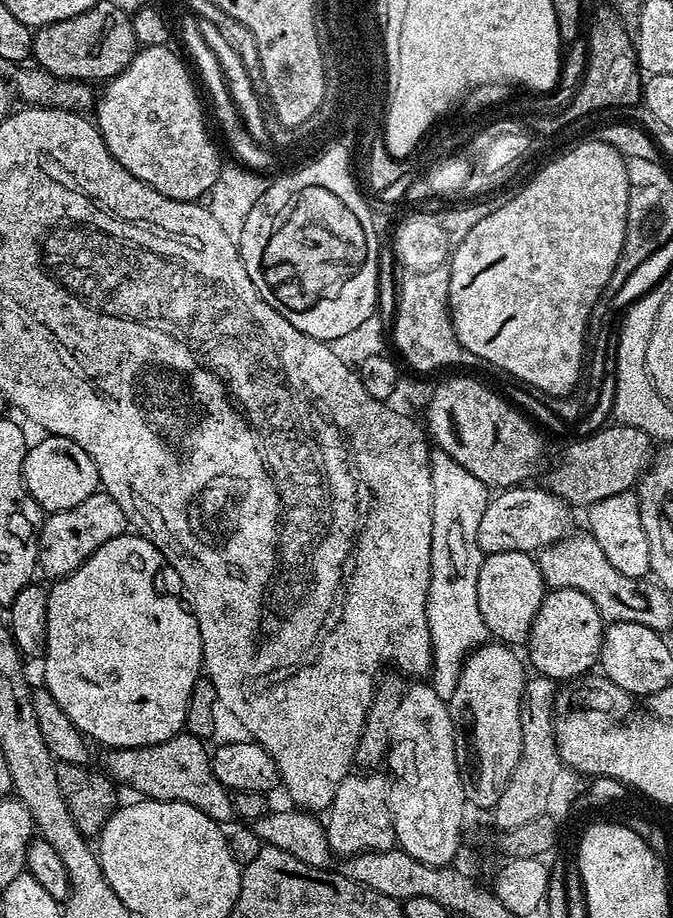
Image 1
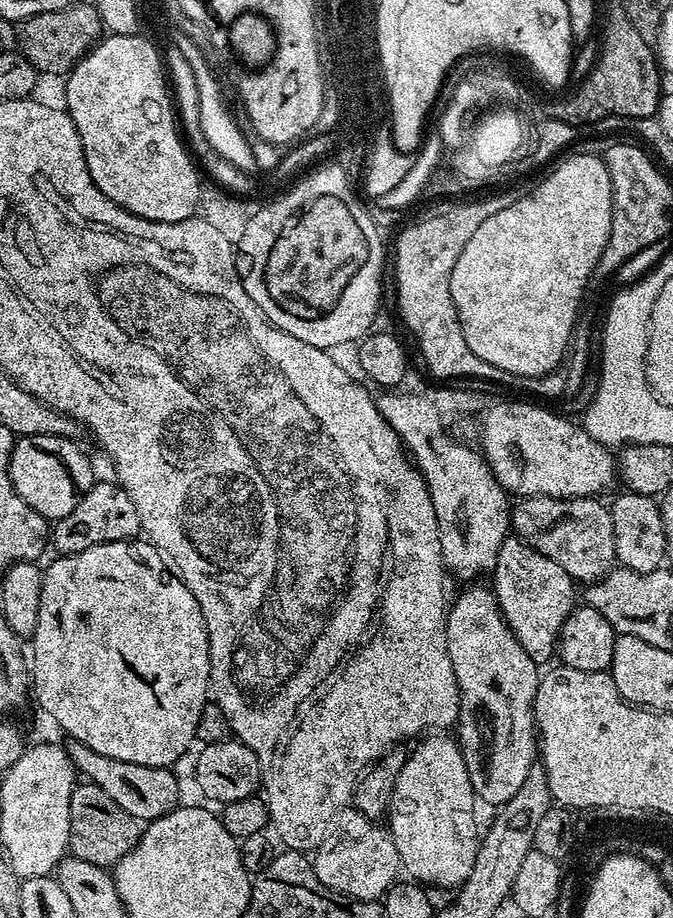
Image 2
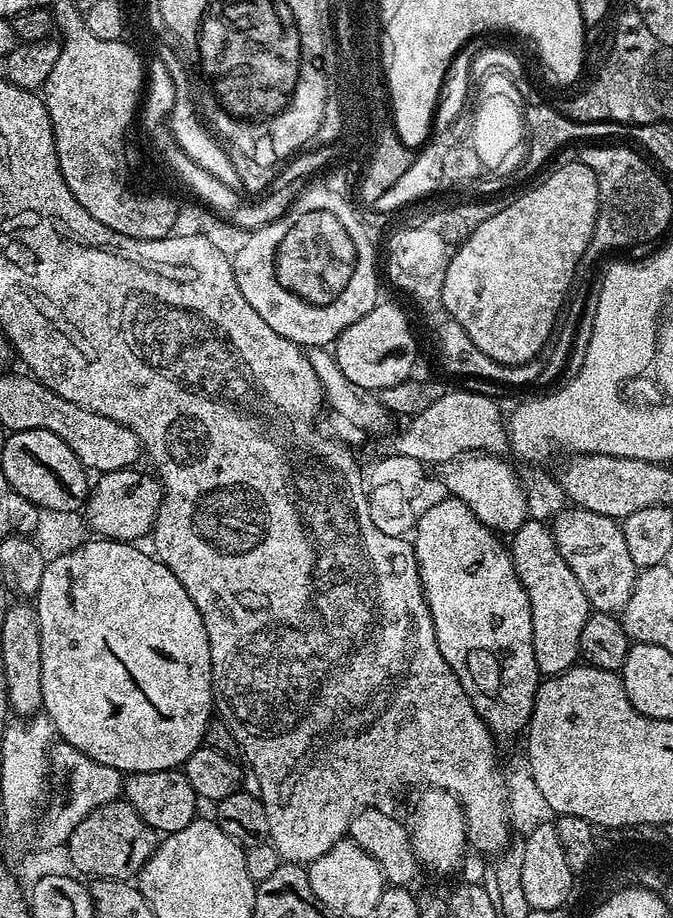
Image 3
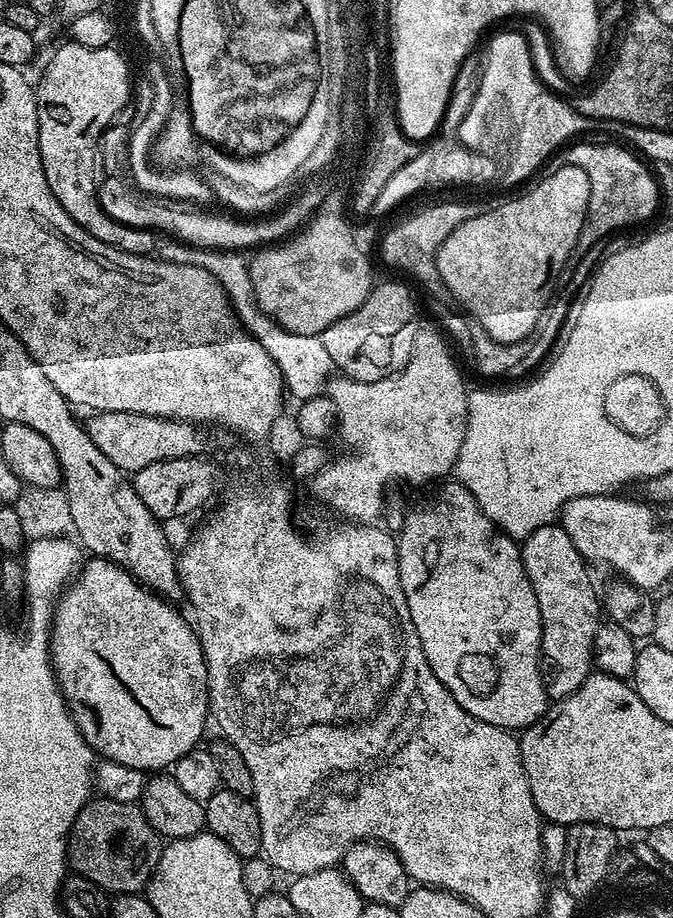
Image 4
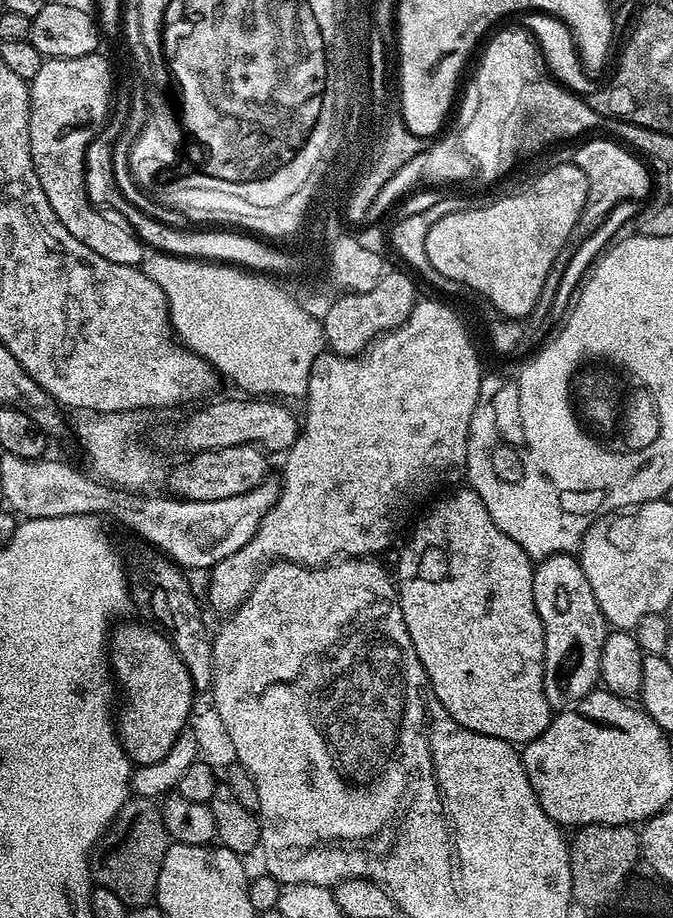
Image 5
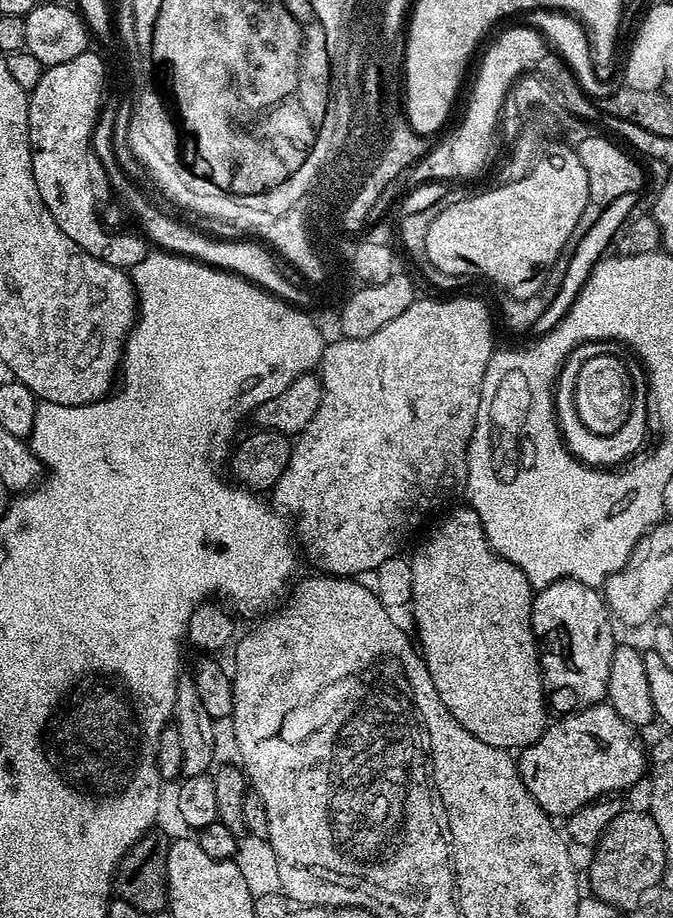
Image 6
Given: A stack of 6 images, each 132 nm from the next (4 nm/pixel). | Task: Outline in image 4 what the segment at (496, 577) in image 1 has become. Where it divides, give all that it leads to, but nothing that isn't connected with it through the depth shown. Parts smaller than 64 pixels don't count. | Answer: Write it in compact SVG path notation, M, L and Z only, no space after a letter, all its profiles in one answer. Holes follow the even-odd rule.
M559 523L547 524L527 536L520 544L520 560L538 598L538 610L542 618L542 675L546 681L549 701L555 702L574 694L574 690L578 690L578 686L582 686L582 682L586 682L586 678L593 671L592 647L596 630L602 623L602 604L599 599L596 601L596 588L592 585L591 574L588 573L589 565Z

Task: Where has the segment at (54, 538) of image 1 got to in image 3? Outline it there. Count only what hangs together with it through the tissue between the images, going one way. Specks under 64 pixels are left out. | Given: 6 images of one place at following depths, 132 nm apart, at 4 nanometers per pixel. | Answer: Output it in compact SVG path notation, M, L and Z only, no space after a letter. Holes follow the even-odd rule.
M139 467L123 468L105 472L95 477L88 499L82 509L87 527L97 537L106 540L140 542L147 537L156 524L160 503L164 501L164 489L151 471L139 472Z

